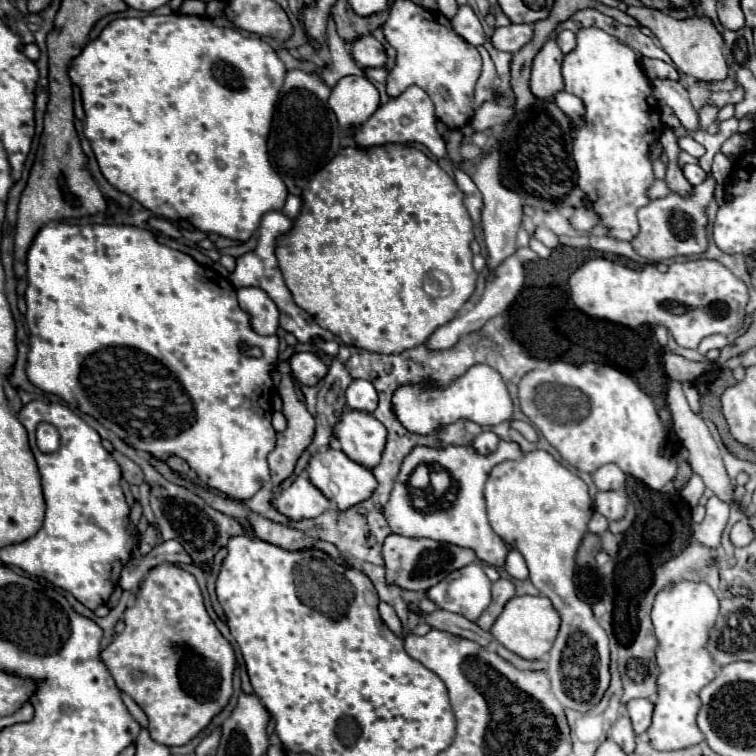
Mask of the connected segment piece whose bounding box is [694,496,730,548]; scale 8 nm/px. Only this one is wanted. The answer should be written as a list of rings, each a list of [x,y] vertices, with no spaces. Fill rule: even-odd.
[[[712,496],[706,502],[706,518],[702,520],[702,524],[698,524],[694,538],[706,546],[712,546],[712,548],[718,546],[726,520],[728,520],[728,514],[730,514],[730,506],[722,500],[718,500],[716,496]]]

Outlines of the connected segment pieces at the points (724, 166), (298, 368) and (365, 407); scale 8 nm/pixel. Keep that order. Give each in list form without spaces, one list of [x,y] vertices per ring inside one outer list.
[[[721,152],[715,155],[711,166],[711,173],[718,186],[726,183],[732,168],[733,164],[730,162],[728,156],[725,156]]]
[[[312,352],[294,354],[288,362],[290,362],[294,378],[300,384],[304,384],[304,386],[316,386],[328,372],[324,362],[316,354],[312,354]]]
[[[354,380],[346,390],[346,404],[352,410],[372,414],[378,406],[378,394],[368,380]]]

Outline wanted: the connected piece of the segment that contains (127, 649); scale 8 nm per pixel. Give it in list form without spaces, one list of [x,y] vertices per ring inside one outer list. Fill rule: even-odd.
[[[160,564],[148,572],[136,604],[124,612],[124,622],[124,632],[102,650],[102,662],[110,670],[116,686],[130,694],[148,716],[148,730],[154,742],[164,746],[188,744],[232,698],[232,674],[236,664],[232,644],[220,634],[208,616],[196,578],[172,564]]]

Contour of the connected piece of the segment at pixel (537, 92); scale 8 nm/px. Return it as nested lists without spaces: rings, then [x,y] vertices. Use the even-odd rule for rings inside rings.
[[[548,40],[540,52],[534,58],[532,64],[532,78],[530,78],[530,90],[534,96],[542,100],[552,100],[552,96],[560,90],[564,90],[564,80],[560,74],[562,66],[562,50],[558,48],[556,40]]]

